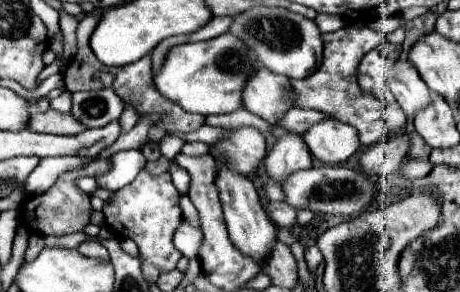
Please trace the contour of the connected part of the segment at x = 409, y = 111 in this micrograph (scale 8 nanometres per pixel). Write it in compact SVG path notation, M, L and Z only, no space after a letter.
M397 61L391 67L391 79L387 85L407 119L415 119L415 115L433 101L433 93L425 87L423 79L417 75L417 69L409 61Z

